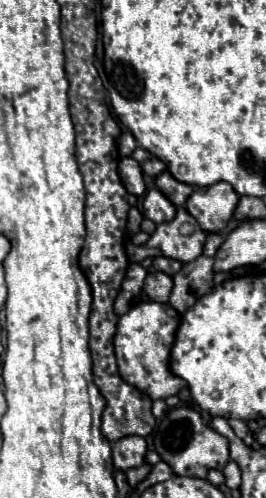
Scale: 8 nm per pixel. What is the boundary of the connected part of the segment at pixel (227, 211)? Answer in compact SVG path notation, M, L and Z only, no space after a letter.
M226 182L196 188L186 202L186 210L196 218L202 230L220 232L234 214L240 196Z

